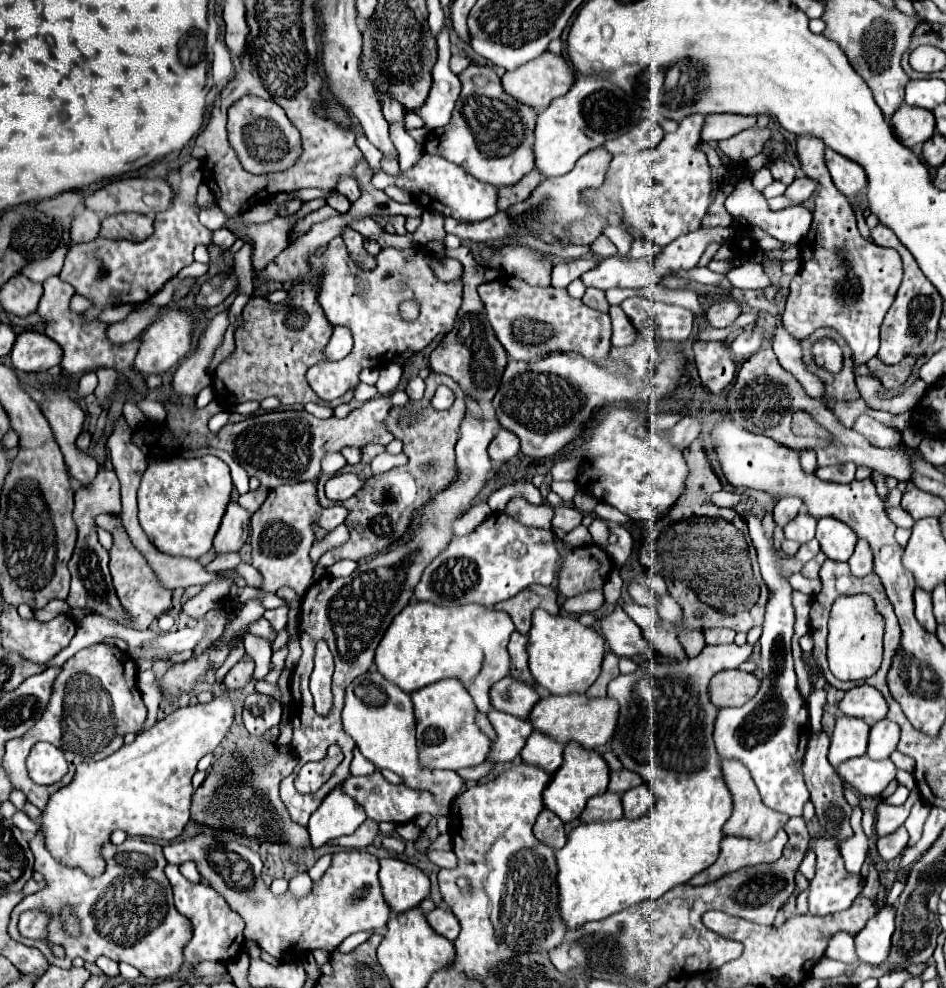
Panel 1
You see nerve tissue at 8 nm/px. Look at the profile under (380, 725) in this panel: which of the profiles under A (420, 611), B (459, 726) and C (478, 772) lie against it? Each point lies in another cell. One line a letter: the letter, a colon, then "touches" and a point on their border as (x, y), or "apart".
A: touches (390, 680)
B: touches (417, 745)
C: touches (461, 777)

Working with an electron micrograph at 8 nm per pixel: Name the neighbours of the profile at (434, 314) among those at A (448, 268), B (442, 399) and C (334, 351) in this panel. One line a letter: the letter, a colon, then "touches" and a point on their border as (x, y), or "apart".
A: touches (437, 277)
B: apart
C: touches (352, 342)

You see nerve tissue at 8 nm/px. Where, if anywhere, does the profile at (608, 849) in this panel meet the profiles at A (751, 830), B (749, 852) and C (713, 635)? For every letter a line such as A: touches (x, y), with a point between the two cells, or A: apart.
A: touches (731, 796)
B: touches (710, 864)
C: touches (720, 643)

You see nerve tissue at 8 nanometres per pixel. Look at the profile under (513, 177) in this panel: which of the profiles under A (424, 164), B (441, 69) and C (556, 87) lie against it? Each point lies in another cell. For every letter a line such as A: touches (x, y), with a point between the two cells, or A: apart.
A: touches (466, 170)
B: touches (455, 101)
C: touches (515, 99)

